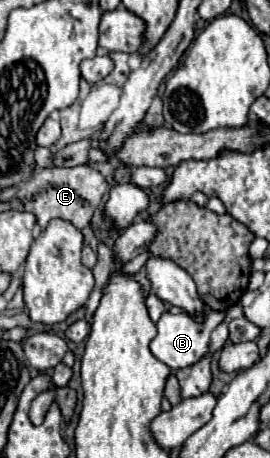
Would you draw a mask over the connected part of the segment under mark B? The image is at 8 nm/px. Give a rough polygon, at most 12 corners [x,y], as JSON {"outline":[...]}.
{"outline":[[222,311],[204,323],[186,313],[166,313],[156,323],[150,349],[172,371],[208,353]]}

